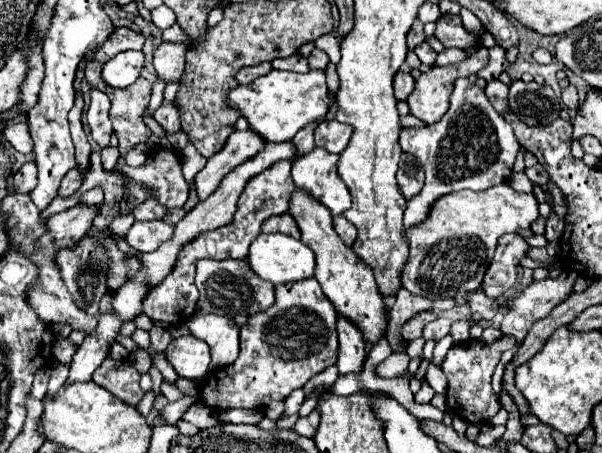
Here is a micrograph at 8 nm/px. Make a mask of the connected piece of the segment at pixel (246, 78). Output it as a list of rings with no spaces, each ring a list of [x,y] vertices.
[[[263,62],[263,64],[257,64],[257,66],[243,68],[243,70],[237,72],[237,82],[243,84],[243,86],[247,86],[247,84],[251,84],[255,78],[259,78],[259,76],[263,76],[263,74],[267,74],[267,72],[271,72],[271,68],[273,68],[271,62]]]

